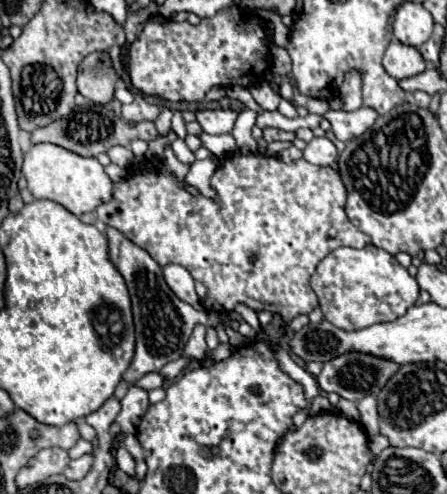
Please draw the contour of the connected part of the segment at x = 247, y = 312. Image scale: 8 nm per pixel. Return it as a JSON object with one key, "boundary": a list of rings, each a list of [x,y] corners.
{"boundary":[[[236,305],[236,311],[244,317],[244,321],[254,327],[254,329],[260,329],[260,323],[258,323],[258,317],[256,317],[256,311],[254,309],[248,309],[248,305]]]}

